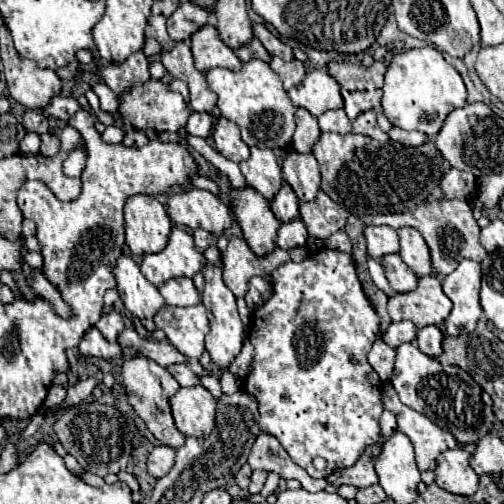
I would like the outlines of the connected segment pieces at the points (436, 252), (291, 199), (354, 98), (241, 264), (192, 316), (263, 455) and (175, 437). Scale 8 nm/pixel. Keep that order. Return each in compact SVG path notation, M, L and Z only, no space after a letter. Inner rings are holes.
M428 199L426 203L418 205L414 211L406 213L368 214L360 217L366 225L388 225L395 229L400 227L414 227L426 241L432 257L432 267L438 275L452 273L462 259L482 261L486 257L486 249L480 245L478 235L480 227L472 217L472 209L462 199Z
M284 183L278 195L274 195L274 199L270 201L270 207L276 219L280 221L292 221L298 217L298 197L288 183Z
M352 91L350 95L344 95L344 111L350 119L356 119L360 113L368 109L380 107L380 95L382 91Z
M232 237L228 247L222 251L222 265L224 265L224 283L236 295L244 297L248 291L248 279L254 275L266 275L274 271L284 261L302 261L308 255L306 247L296 247L292 251L284 251L276 247L272 253L264 257L254 255L248 243L242 237Z
M202 303L192 307L162 307L154 315L158 329L166 333L170 343L188 357L188 367L198 375L220 377L222 369L210 371L200 365L200 355L204 353L204 337L208 333L208 315Z
M260 433L250 455L248 465L252 469L264 469L264 471L276 471L284 479L298 479L306 491L322 491L328 481L326 479L314 479L302 467L296 465L279 441L272 435Z
M134 355L124 359L122 363L122 387L126 391L126 399L130 403L130 407L134 409L134 413L146 423L146 427L150 429L150 433L168 447L182 447L186 437L176 429L174 419L172 419L172 411L170 411L170 395L174 395L180 385L174 379L174 375L170 375L170 371L158 363L154 363L152 359L146 359L144 355Z

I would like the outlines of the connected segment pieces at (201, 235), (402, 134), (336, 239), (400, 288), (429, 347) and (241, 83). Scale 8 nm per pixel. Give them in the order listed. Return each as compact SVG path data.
M196 229L196 231L194 231L194 243L196 243L196 247L198 247L200 251L206 251L208 245L210 245L210 241L212 241L212 233L208 233L208 231L204 231L204 229Z
M392 127L388 135L390 135L392 141L398 141L402 145L412 145L412 147L422 145L422 143L428 141L428 135L426 133L420 133L420 131L404 131L404 129L398 129L398 127Z
M336 231L334 235L326 237L326 247L328 249L338 249L338 251L344 251L344 253L350 253L352 251L350 237L346 235L346 231Z
M384 255L382 257L382 267L386 273L386 279L390 281L392 289L396 293L406 293L412 291L418 283L416 273L400 259L400 255Z
M428 325L428 327L420 327L416 331L416 339L414 339L416 347L430 355L430 357L438 357L442 353L442 333L438 327Z
M250 59L242 63L242 69L210 69L206 71L206 83L210 91L218 95L218 109L222 117L228 117L240 127L242 141L250 147L286 147L290 145L294 133L294 111L288 93L282 87L280 77L270 69L268 63L260 59Z

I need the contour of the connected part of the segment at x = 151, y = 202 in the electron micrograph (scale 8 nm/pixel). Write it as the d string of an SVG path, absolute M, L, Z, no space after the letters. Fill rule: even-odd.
M134 195L124 207L126 245L134 255L158 253L166 247L172 229L170 217L152 195Z

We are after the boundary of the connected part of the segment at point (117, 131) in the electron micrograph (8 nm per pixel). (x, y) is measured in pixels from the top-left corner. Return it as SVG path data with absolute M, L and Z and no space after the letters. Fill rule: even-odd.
M110 125L110 127L106 127L106 131L102 133L102 141L104 141L104 143L120 143L122 137L124 137L124 131L122 131L122 127L118 127L118 125Z

